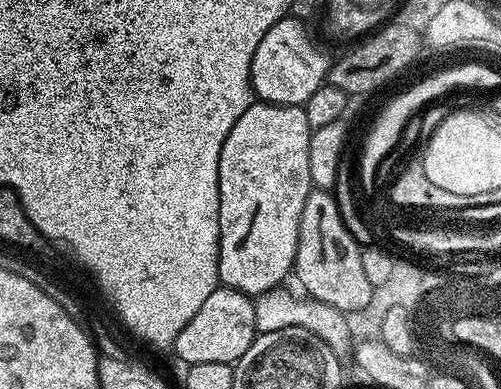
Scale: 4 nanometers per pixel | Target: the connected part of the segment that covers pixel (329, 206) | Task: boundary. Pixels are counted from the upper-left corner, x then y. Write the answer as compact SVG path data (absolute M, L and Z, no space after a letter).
M312 189L302 208L302 220L298 228L298 252L294 278L304 285L309 299L330 304L345 312L364 312L371 304L372 285L362 269L362 246L357 235L348 231L338 212L335 197L327 190Z

